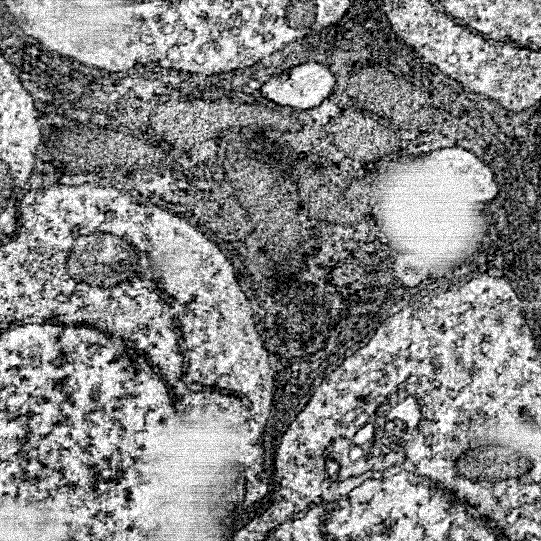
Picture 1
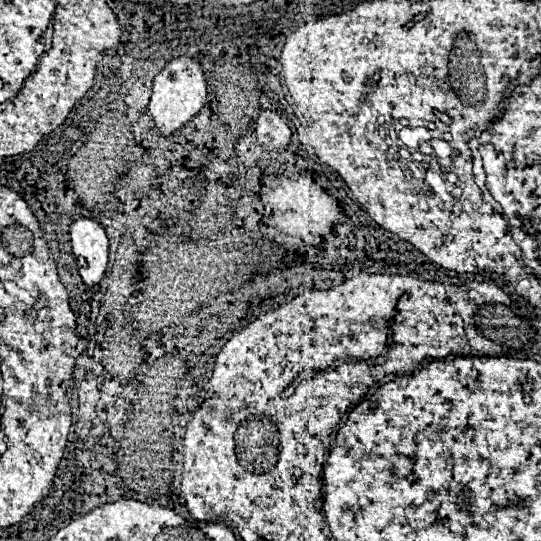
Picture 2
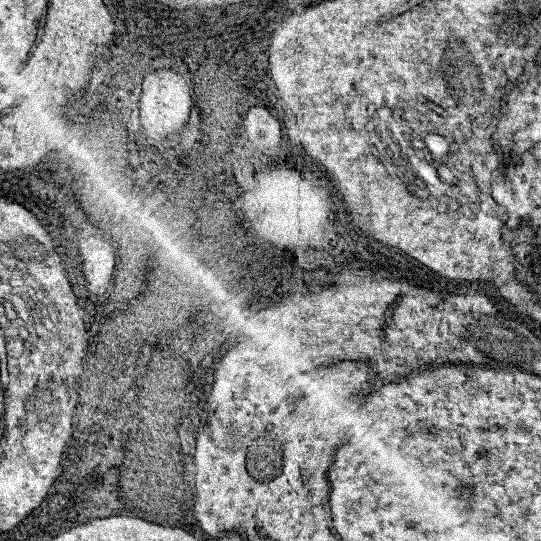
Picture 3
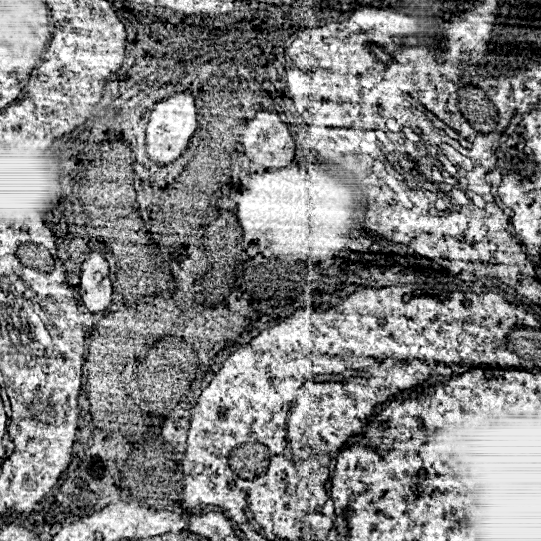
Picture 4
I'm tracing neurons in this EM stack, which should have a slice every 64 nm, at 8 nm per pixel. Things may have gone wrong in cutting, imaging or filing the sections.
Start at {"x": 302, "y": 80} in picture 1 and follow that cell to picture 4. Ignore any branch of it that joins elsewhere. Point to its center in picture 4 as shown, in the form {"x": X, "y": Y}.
{"x": 95, "y": 288}

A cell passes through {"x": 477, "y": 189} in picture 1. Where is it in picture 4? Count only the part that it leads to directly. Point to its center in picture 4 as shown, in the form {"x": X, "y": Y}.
{"x": 173, "y": 122}

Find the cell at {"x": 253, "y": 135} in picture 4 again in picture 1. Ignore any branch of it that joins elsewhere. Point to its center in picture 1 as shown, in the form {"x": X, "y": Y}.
{"x": 410, "y": 269}

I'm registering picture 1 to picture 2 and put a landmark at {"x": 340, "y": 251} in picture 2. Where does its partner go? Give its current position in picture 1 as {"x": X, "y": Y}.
{"x": 291, "y": 340}

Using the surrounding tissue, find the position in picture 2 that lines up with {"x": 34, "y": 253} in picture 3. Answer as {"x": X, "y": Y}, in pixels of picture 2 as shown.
{"x": 29, "y": 248}

